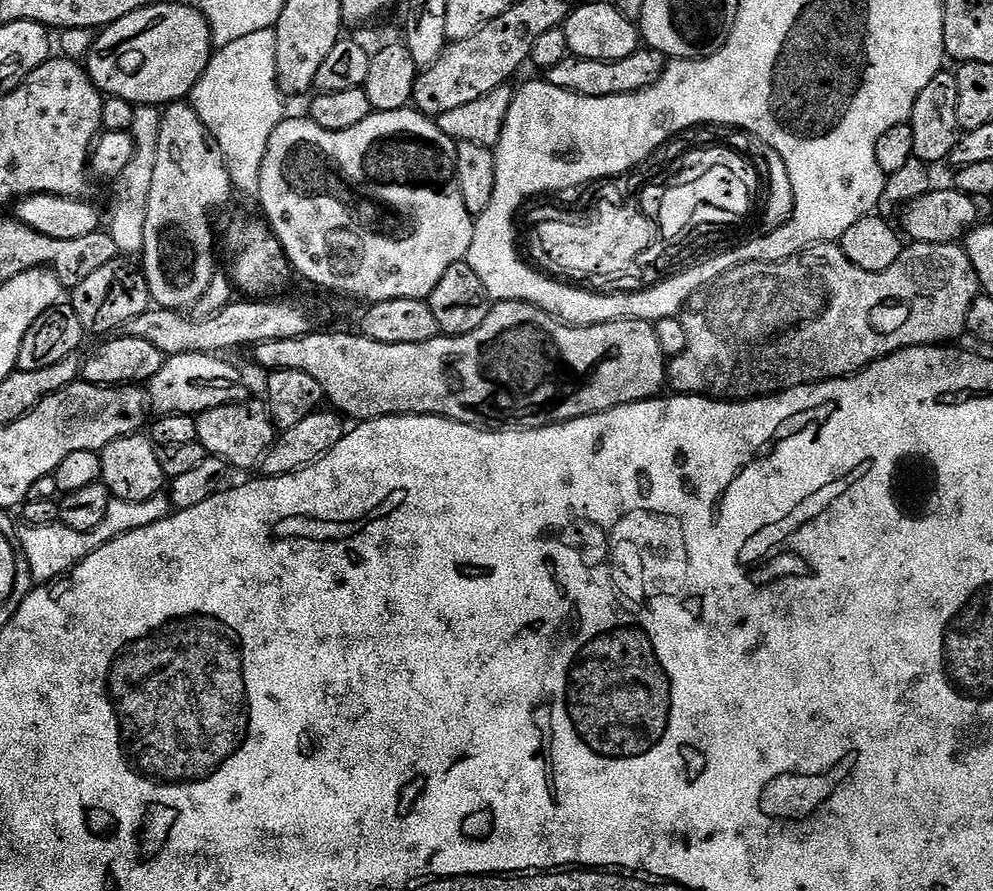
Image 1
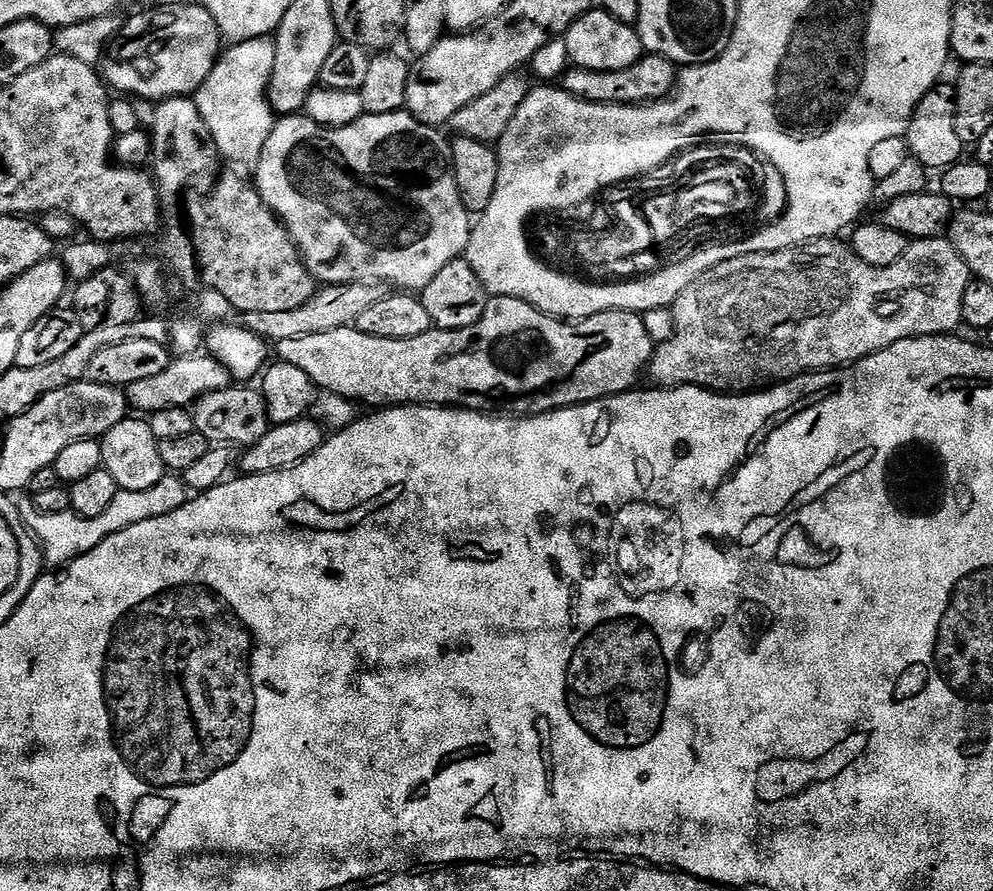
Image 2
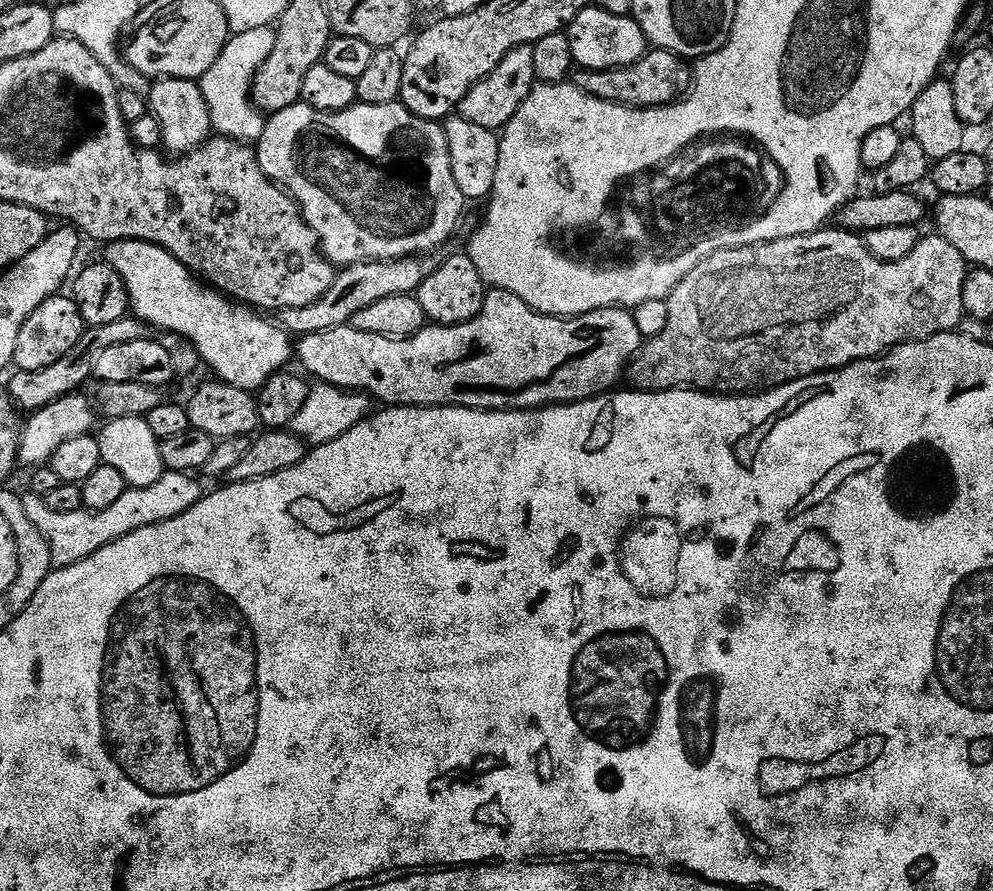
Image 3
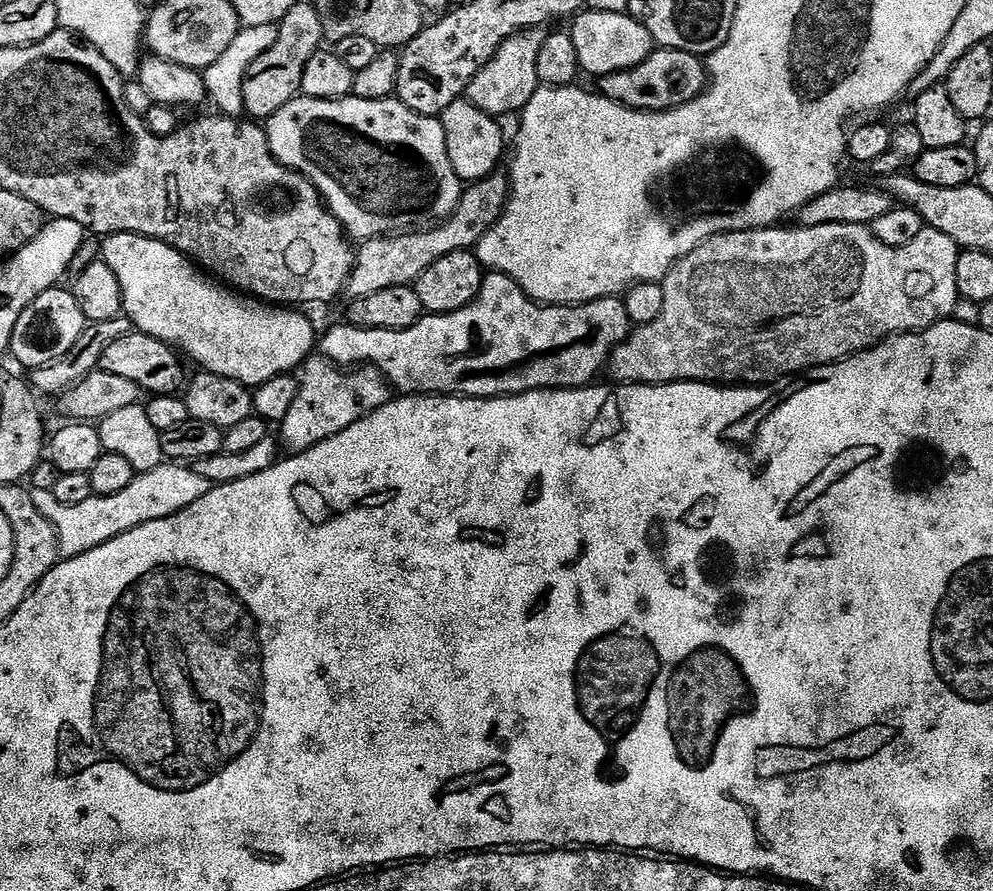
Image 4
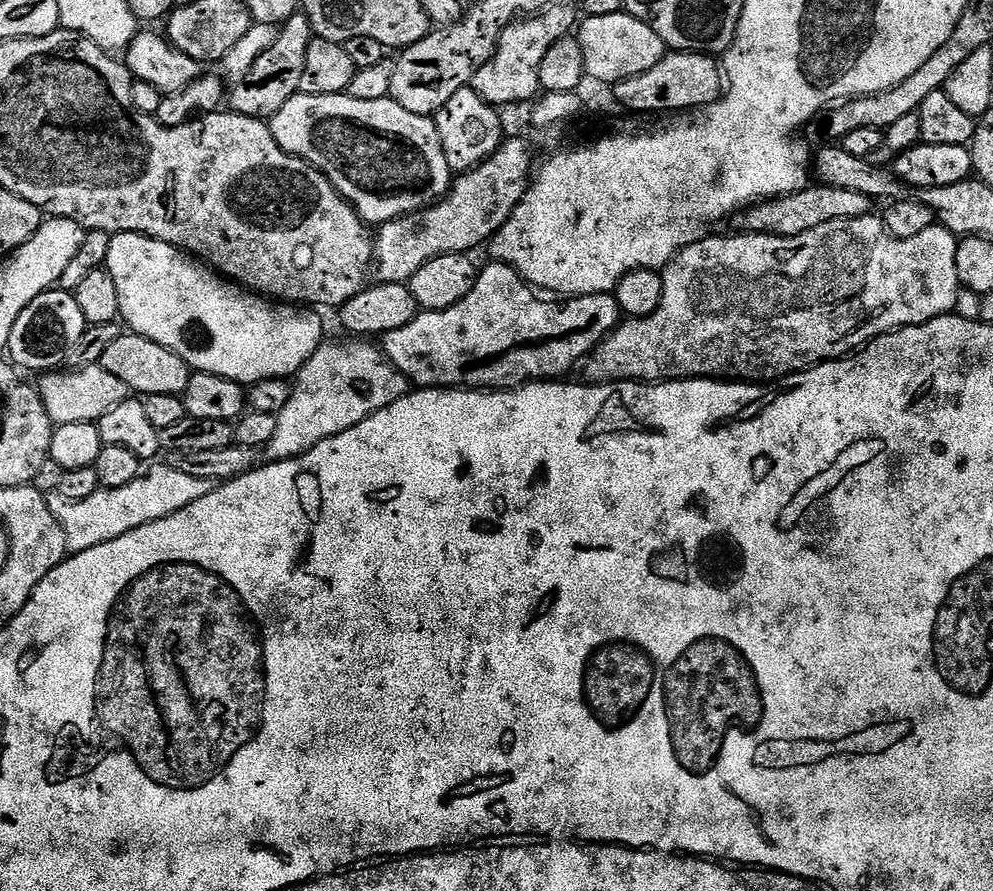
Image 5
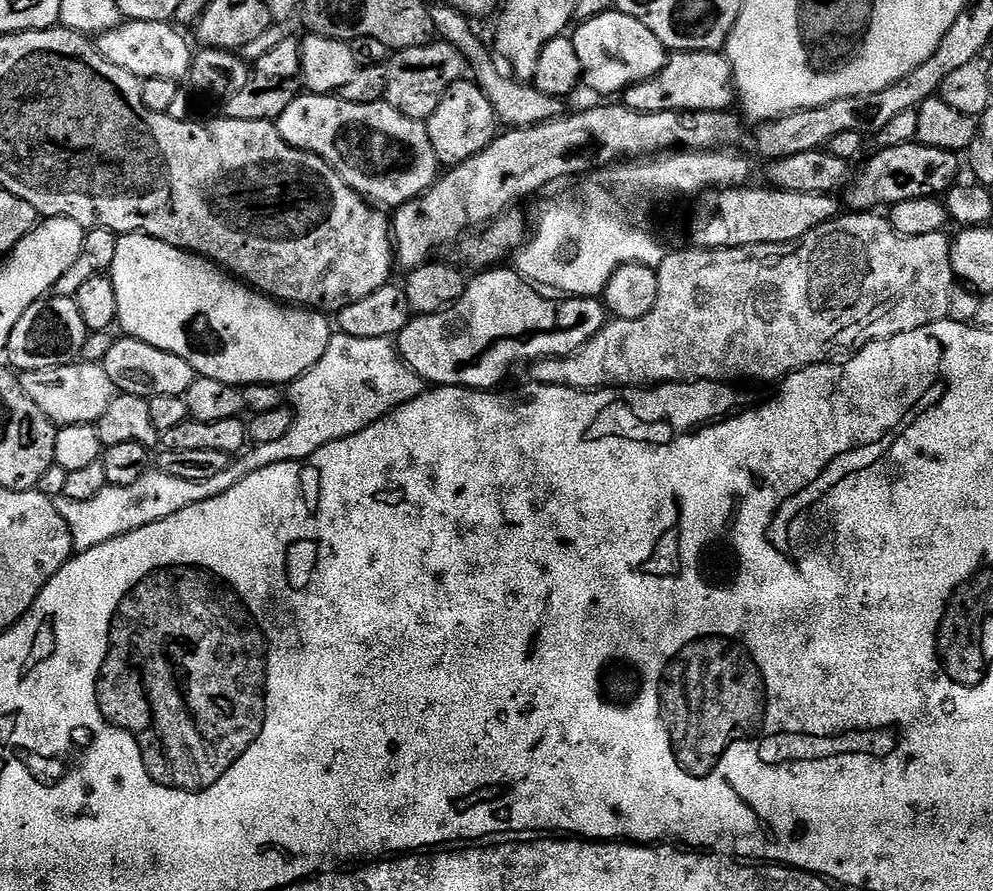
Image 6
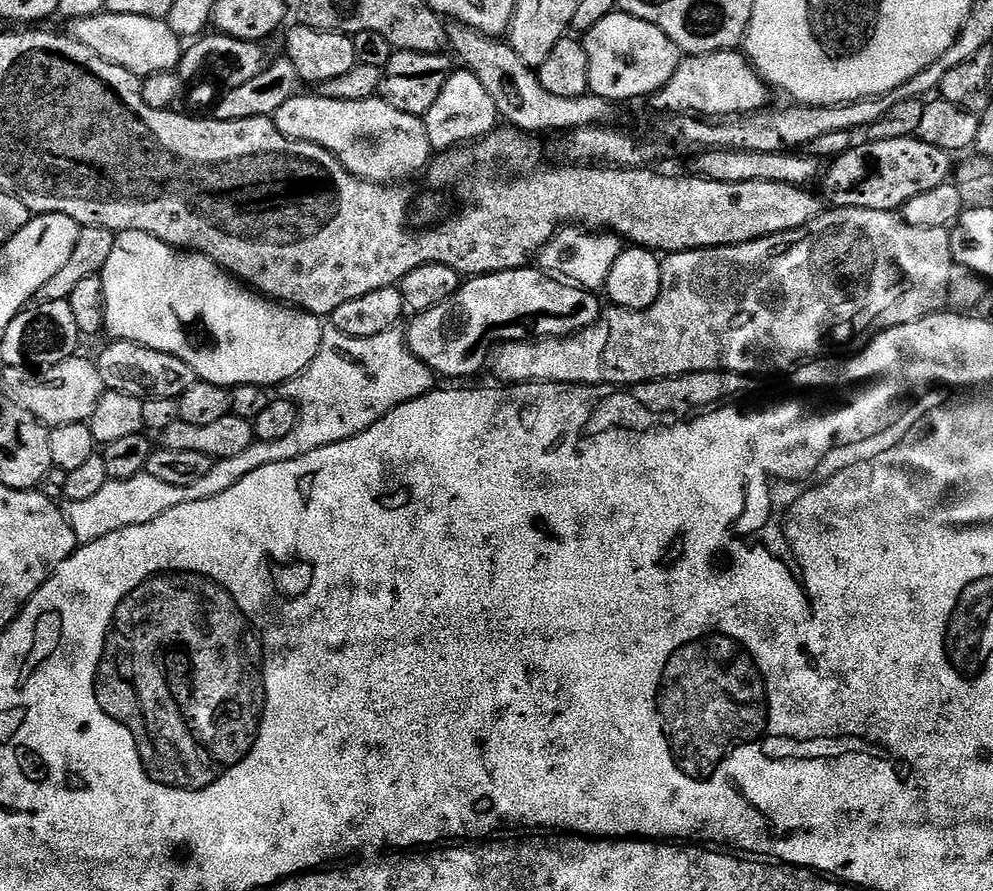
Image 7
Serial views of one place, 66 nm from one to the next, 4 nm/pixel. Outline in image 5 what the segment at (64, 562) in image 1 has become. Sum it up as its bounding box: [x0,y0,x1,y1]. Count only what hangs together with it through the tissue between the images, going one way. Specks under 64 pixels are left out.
[47,462,218,553]

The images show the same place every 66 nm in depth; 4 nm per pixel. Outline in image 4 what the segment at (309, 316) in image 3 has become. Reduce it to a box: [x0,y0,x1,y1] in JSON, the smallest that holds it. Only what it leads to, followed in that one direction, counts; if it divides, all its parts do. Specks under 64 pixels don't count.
[343,175,508,301]

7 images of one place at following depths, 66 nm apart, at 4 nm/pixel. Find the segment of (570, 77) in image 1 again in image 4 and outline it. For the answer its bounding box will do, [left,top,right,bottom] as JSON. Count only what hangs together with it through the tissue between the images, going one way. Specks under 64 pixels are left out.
[598,47,706,112]

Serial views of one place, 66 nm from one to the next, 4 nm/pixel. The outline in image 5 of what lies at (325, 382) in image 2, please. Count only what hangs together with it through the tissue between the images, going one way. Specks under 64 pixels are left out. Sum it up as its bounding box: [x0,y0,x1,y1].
[382,263,622,390]

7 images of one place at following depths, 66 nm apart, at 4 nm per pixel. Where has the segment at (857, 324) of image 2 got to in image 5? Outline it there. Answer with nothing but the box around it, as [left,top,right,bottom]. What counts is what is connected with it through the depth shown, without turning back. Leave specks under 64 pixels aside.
[587,214,962,384]

